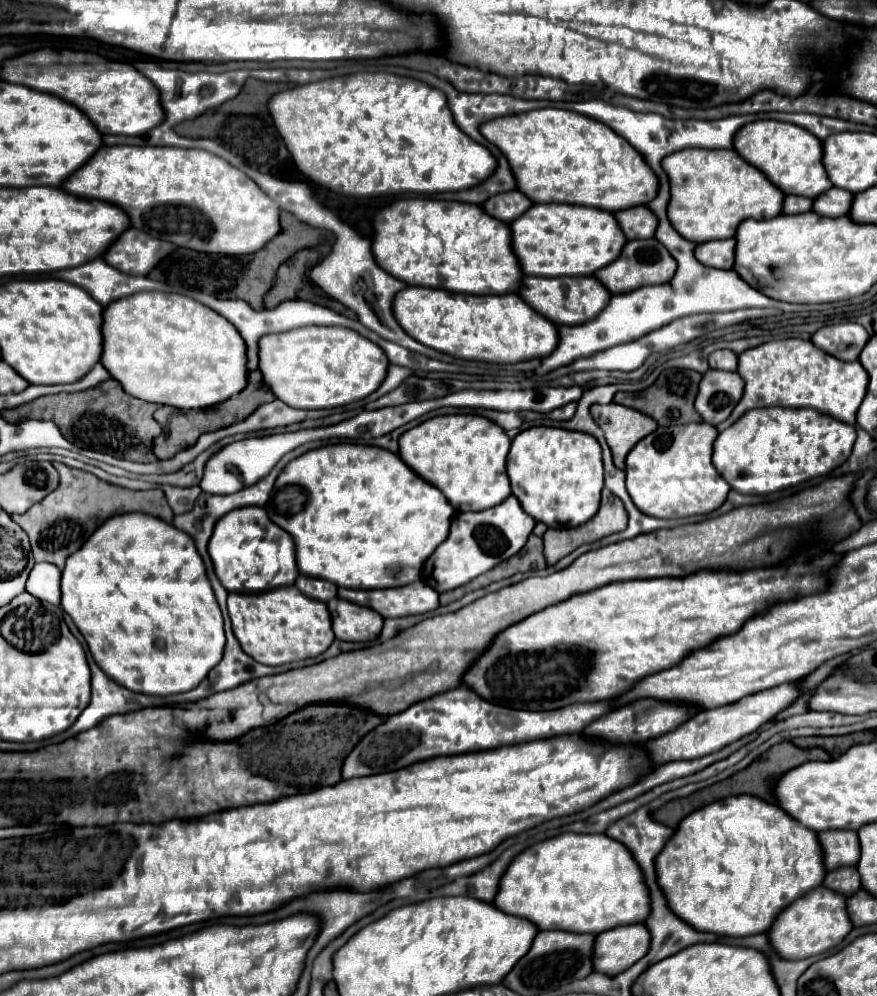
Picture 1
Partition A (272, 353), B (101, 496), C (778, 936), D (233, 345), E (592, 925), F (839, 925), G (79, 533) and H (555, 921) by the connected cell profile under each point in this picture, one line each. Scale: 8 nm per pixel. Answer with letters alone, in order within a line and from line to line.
A
B G
C F
D
E H

